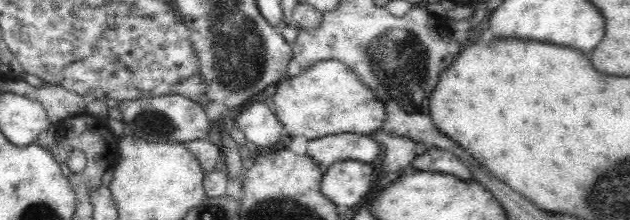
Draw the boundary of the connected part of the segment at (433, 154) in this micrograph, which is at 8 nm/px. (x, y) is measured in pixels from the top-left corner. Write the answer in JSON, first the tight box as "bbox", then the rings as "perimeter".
{"bbox":[411,148,473,180],"perimeter":[[[440,148],[427,149],[422,154],[416,154],[411,165],[416,171],[430,170],[444,174],[453,174],[463,180],[472,180],[473,176],[468,166],[459,156]]]}

